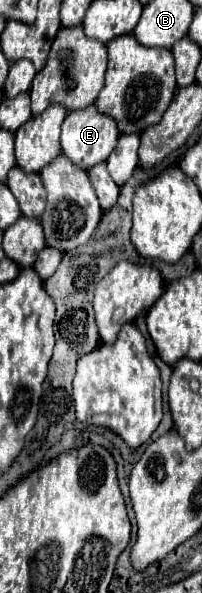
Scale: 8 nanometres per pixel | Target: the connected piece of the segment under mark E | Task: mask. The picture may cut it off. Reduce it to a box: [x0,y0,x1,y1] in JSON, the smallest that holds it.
[61,104,119,170]

